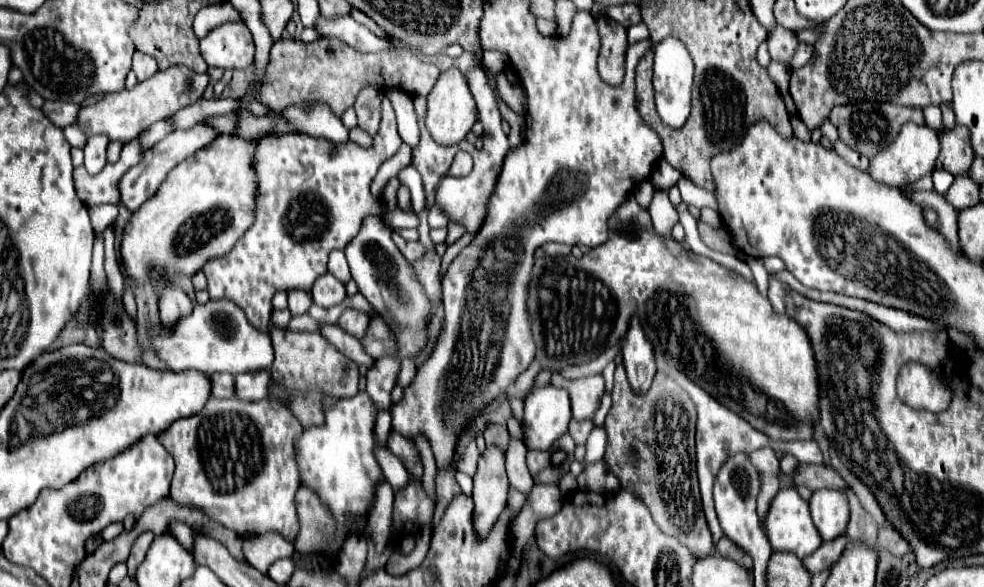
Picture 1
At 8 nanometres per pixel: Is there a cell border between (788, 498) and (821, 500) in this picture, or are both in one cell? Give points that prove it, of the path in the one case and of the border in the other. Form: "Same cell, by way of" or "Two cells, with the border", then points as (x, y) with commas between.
Two cells, with the border (808, 502), (812, 521), (823, 542)

